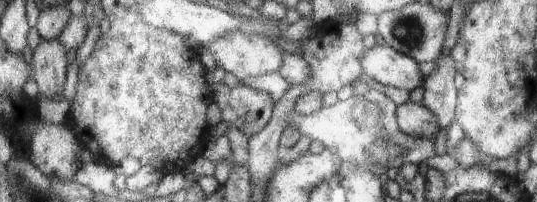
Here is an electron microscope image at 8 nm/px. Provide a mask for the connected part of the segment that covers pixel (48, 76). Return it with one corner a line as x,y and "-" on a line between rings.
42,38
33,50
31,73
38,84
39,97
53,98
62,94
68,67
66,48
58,38

